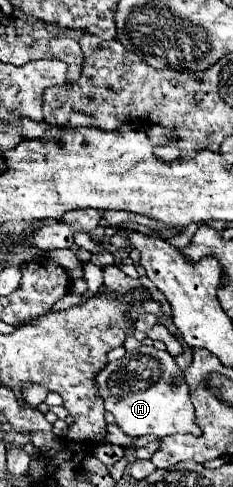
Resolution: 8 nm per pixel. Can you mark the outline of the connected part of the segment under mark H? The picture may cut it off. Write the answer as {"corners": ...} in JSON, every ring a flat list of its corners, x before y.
{"corners":[[129,351,125,357,111,361,99,375,99,393,105,401,105,409,115,415,115,423,131,437,155,435,167,437,175,433,199,435,195,423,193,403,189,387,183,379,183,371,167,351]]}

